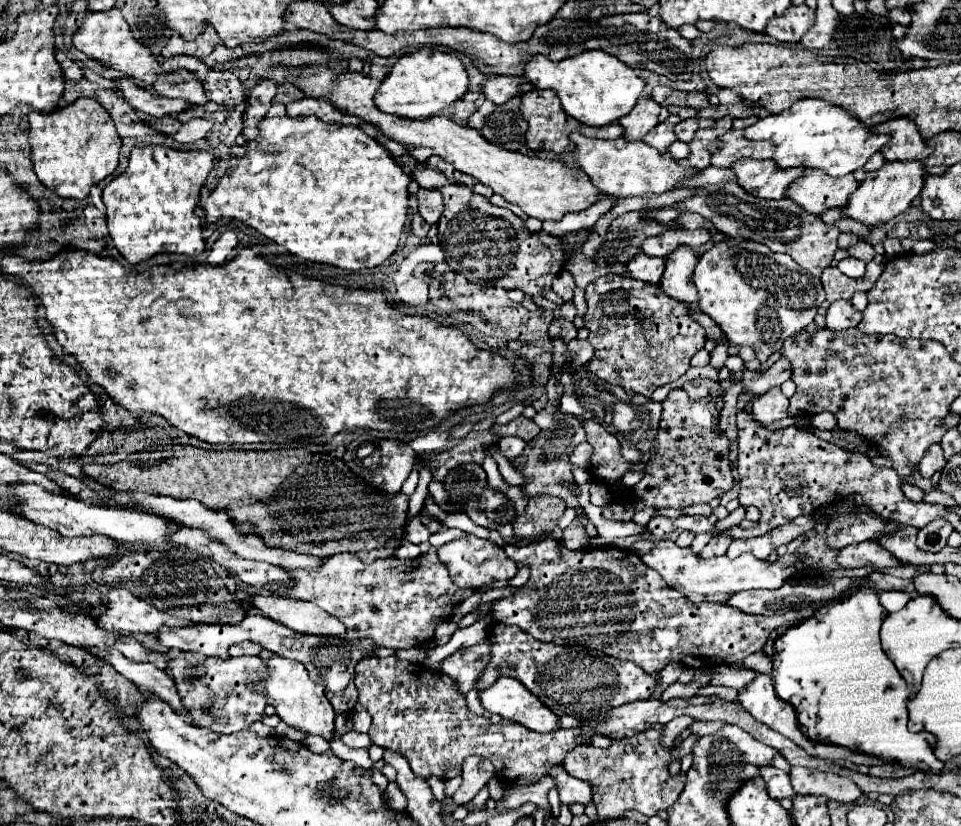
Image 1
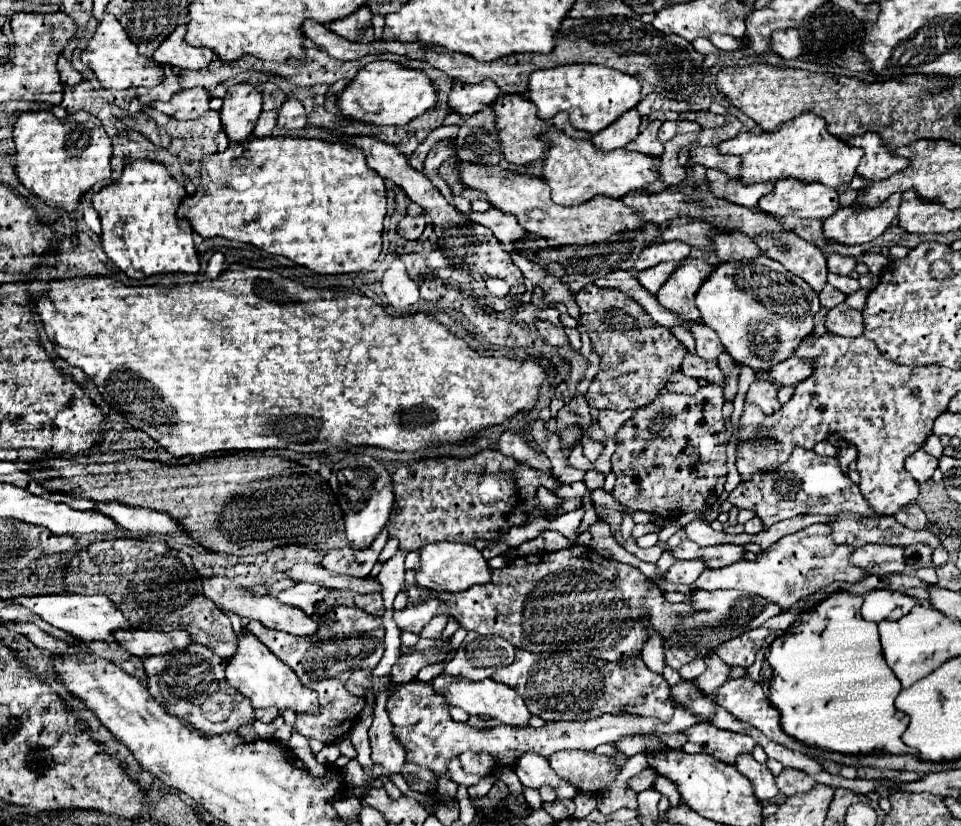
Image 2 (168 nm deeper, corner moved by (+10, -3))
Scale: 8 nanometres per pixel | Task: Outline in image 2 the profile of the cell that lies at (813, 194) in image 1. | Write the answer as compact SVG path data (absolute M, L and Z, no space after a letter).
M783 178L775 182L773 192L759 200L759 210L777 218L799 216L825 220L839 210L839 192L823 184Z

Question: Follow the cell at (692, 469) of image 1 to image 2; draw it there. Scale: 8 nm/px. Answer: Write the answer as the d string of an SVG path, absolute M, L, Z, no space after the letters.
M715 382L701 386L697 394L683 396L673 392L661 392L651 404L639 408L635 416L629 420L627 438L635 438L635 444L629 442L625 448L625 424L619 428L615 440L617 450L611 458L613 472L617 474L617 482L613 488L613 496L629 510L643 510L659 518L679 518L687 512L709 510L723 492L727 466L725 466L725 446L729 442L723 422L723 388Z

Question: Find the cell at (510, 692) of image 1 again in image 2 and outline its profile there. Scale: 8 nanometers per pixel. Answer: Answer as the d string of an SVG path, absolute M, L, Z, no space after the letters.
M443 674L437 676L431 684L433 684L435 692L443 692L443 696L447 696L449 706L459 706L467 714L489 716L489 718L499 720L501 724L509 724L509 726L517 726L517 728L529 726L531 712L527 710L523 698L513 688L509 688L507 684L499 684L491 678L485 678L481 682L467 682L463 678L451 678L451 676L443 676Z

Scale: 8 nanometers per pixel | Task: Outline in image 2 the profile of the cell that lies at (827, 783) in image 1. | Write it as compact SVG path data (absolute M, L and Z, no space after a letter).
M785 768L779 776L777 776L777 788L781 794L785 796L793 796L793 794L805 794L815 786L813 778L807 776L805 772L793 770L793 768Z

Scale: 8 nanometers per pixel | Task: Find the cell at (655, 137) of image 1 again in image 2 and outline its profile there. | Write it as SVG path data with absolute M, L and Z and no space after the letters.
M653 120L631 144L627 144L627 150L635 150L647 156L661 156L663 154L663 142L657 138L657 130L663 122Z

